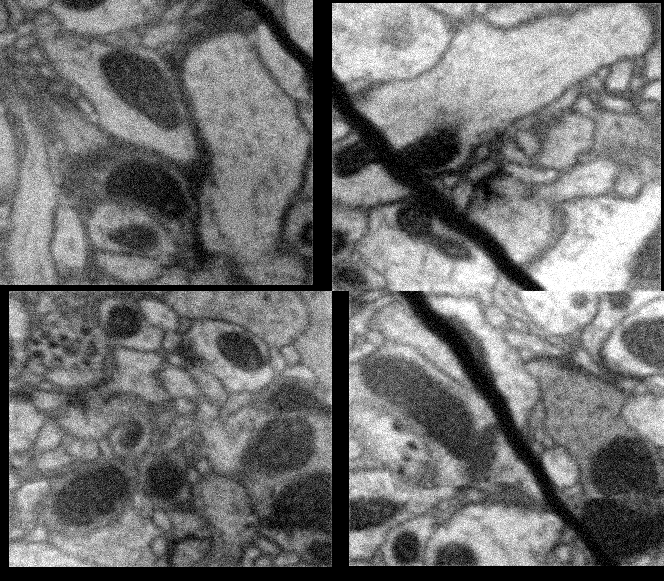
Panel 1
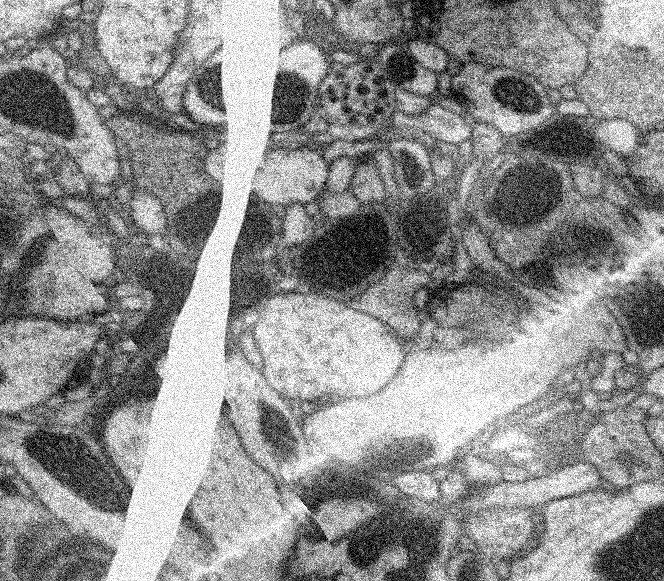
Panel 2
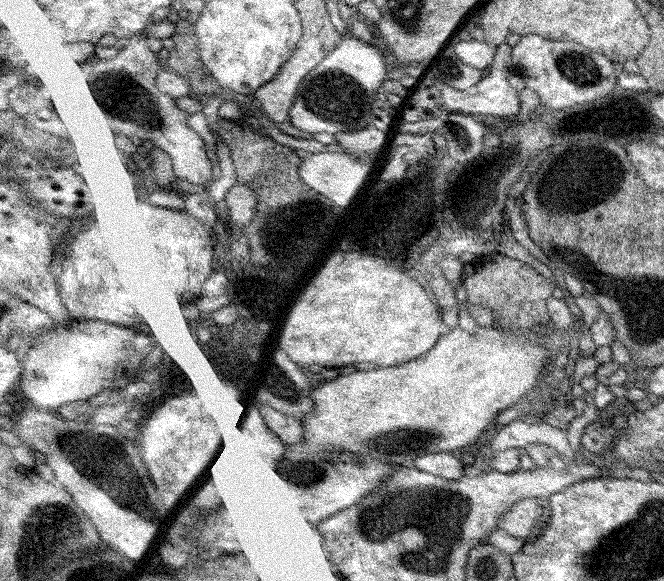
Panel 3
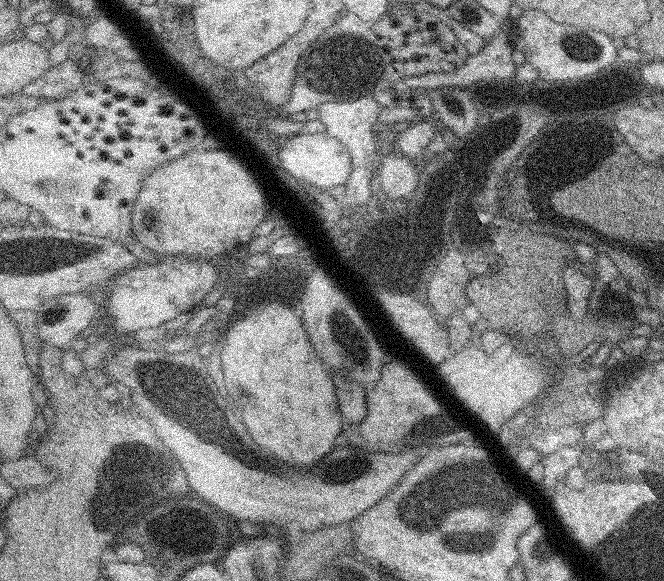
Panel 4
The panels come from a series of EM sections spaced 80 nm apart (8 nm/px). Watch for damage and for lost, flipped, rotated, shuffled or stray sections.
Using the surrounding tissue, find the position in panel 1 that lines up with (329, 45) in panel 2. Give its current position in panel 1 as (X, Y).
(41, 295)

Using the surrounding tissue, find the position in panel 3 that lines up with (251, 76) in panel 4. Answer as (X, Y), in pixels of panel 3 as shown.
(261, 94)

